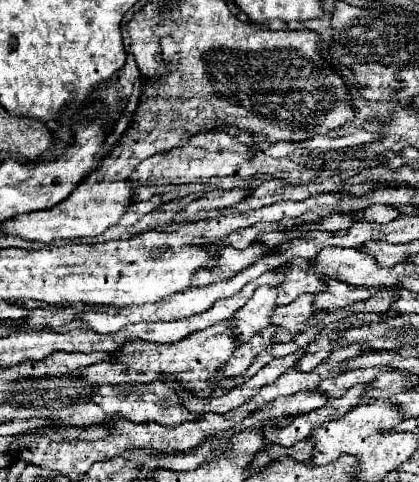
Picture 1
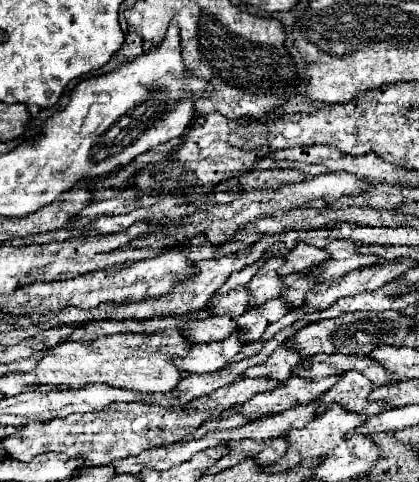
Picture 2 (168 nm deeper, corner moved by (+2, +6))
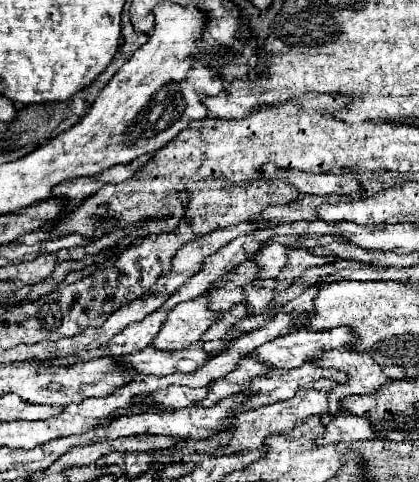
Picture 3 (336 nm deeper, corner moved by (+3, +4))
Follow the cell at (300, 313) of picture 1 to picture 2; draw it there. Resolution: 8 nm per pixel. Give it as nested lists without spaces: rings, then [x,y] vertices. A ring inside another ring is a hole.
[[[274,298],[262,306],[254,306],[248,312],[244,312],[244,316],[240,316],[240,330],[244,332],[240,336],[240,340],[244,342],[256,342],[262,338],[264,330],[280,320],[284,314],[288,314],[292,310],[292,306],[284,300],[284,298]]]

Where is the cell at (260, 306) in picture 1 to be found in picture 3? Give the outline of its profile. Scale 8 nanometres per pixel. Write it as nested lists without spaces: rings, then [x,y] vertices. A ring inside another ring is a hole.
[[[207,294],[177,304],[167,320],[163,322],[159,334],[151,340],[151,346],[157,350],[181,350],[191,342],[197,342],[201,334],[215,320],[215,312],[207,308]]]

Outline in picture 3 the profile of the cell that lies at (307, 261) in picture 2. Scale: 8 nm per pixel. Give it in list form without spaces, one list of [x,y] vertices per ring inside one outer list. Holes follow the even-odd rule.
[[[273,242],[271,246],[265,246],[263,250],[259,250],[253,260],[259,268],[259,274],[257,274],[259,278],[275,278],[287,264],[287,248],[281,246],[279,242]]]

